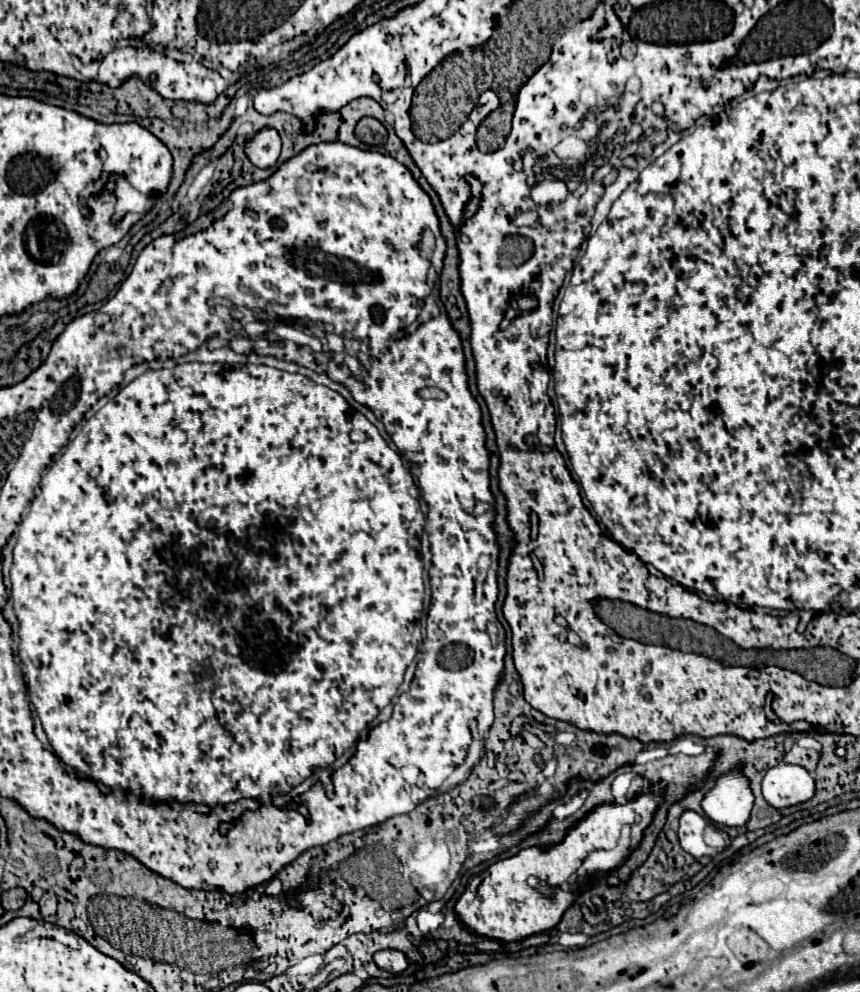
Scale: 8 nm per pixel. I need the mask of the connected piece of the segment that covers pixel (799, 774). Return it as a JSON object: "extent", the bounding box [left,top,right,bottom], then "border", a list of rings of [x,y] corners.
{"extent":[762,762,814,808],"border":[[[782,762],[764,774],[762,794],[770,806],[786,808],[810,800],[814,796],[814,780],[802,766]]]}

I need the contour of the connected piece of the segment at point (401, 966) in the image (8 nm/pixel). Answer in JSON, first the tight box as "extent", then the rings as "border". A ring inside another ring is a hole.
{"extent":[374,950,408,974],"border":[[[380,950],[374,954],[374,962],[378,964],[378,968],[392,972],[392,974],[406,970],[406,966],[408,966],[406,956],[400,950]]]}

